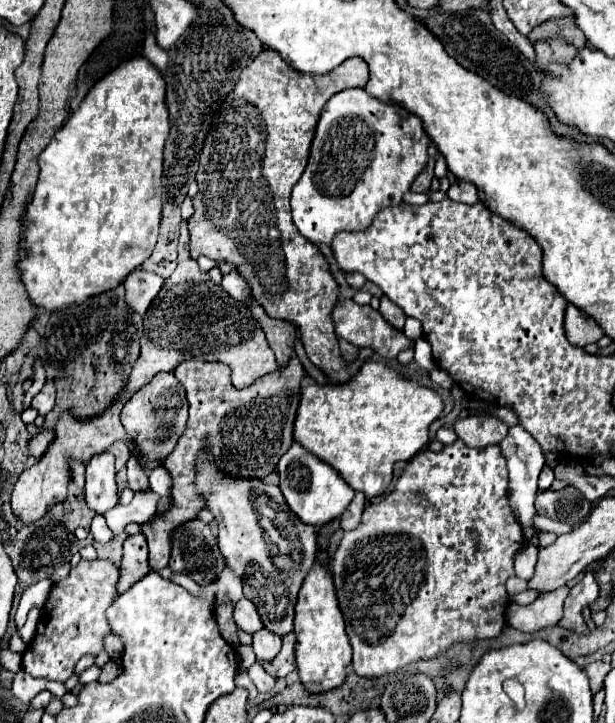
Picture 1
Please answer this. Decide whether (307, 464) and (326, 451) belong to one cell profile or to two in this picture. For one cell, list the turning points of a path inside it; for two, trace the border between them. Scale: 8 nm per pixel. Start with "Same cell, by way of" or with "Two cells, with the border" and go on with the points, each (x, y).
Two cells, with the border (294, 442), (301, 444), (303, 449), (306, 449), (317, 459), (324, 461), (335, 469), (345, 480), (345, 483), (356, 492)

